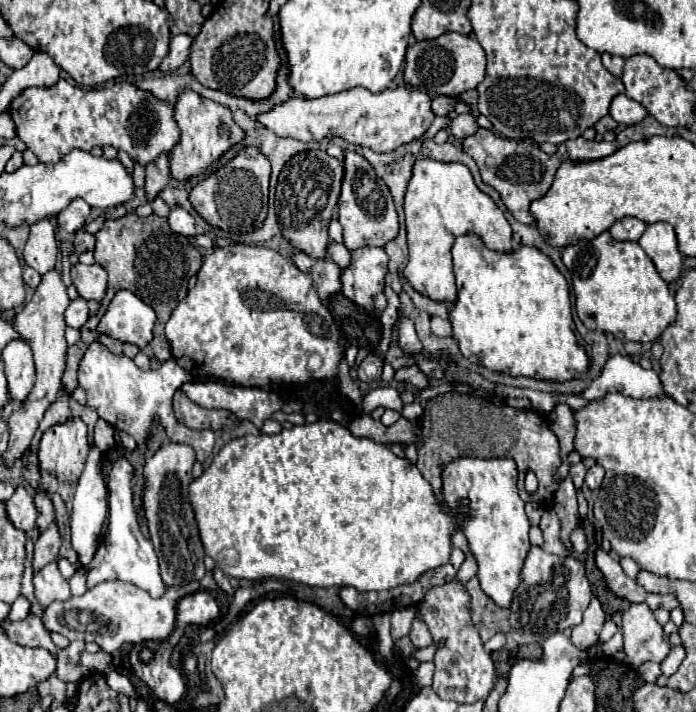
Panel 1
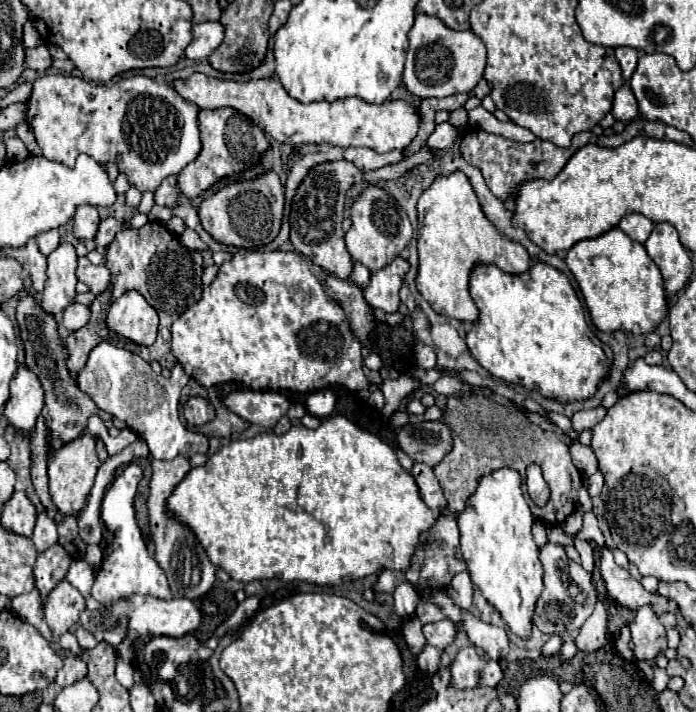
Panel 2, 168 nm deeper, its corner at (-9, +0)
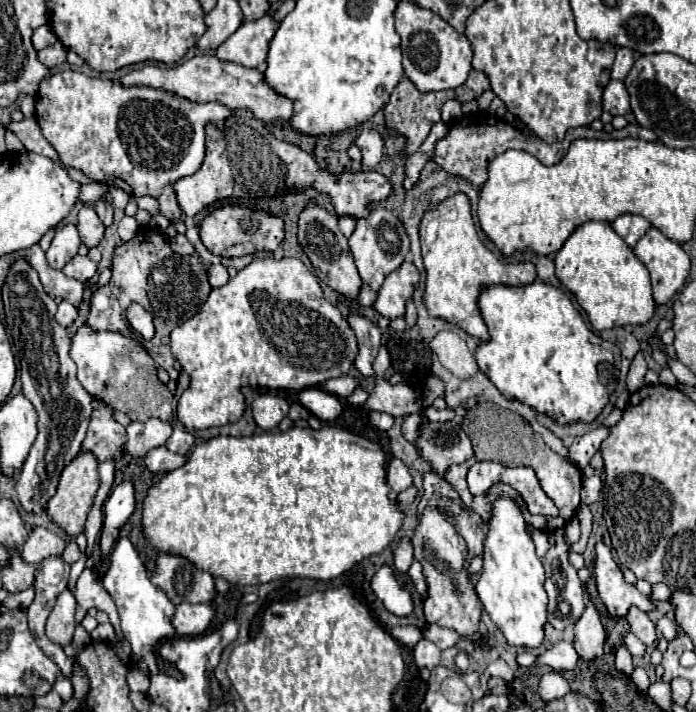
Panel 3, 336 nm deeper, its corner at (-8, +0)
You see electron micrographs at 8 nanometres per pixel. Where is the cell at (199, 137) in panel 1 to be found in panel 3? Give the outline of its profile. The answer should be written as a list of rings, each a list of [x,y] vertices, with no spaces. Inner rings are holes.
[[[234,111],[224,129],[206,125],[206,159],[202,167],[194,175],[182,177],[174,183],[178,205],[188,217],[198,215],[220,199],[272,199],[306,187],[314,187],[318,193],[328,195],[338,215],[350,215],[356,219],[366,219],[372,211],[372,205],[386,201],[394,191],[390,179],[376,171],[362,171],[356,175],[348,171],[338,175],[328,173],[310,153],[292,143],[276,139],[262,121],[256,121],[250,111]]]

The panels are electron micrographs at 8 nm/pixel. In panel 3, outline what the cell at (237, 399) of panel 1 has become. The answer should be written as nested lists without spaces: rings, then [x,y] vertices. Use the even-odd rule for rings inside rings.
[[[258,395],[254,399],[252,413],[254,413],[258,427],[262,427],[264,431],[270,431],[270,429],[276,429],[278,423],[288,415],[288,407],[290,405],[282,397]]]

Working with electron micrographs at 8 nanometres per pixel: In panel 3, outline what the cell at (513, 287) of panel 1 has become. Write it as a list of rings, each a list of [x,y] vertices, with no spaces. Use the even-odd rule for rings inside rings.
[[[534,281],[530,285],[486,287],[478,299],[482,317],[490,331],[490,341],[476,349],[476,361],[482,373],[498,387],[498,391],[512,401],[520,401],[538,413],[552,417],[558,425],[572,425],[576,421],[592,423],[608,405],[612,391],[618,385],[620,355],[600,335],[592,333],[582,315],[572,305],[570,297],[552,285]]]

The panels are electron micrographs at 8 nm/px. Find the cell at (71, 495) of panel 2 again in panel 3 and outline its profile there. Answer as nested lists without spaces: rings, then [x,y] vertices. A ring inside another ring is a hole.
[[[80,453],[70,465],[66,465],[66,469],[62,471],[60,483],[58,483],[58,493],[50,499],[50,505],[46,507],[48,517],[70,537],[76,537],[84,531],[84,523],[88,517],[88,511],[92,507],[94,495],[98,491],[98,461],[92,453]]]

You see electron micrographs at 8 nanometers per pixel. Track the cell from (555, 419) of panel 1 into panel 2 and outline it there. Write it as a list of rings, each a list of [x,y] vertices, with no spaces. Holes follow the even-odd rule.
[[[597,407],[597,409],[577,411],[577,413],[573,413],[571,423],[573,423],[573,429],[575,429],[577,433],[581,433],[583,429],[591,429],[593,425],[597,425],[597,423],[599,423],[603,417],[605,417],[605,409]]]

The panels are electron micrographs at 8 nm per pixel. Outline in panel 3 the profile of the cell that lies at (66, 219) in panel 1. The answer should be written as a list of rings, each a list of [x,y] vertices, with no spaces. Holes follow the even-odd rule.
[[[82,207],[78,213],[78,231],[86,247],[98,247],[104,237],[104,225],[92,207]]]

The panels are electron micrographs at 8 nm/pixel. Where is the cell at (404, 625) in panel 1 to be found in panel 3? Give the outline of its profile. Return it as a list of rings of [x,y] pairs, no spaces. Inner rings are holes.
[[[428,639],[420,641],[414,647],[414,663],[416,663],[418,669],[426,667],[426,669],[432,671],[434,667],[440,665],[440,649],[432,641],[428,641]]]

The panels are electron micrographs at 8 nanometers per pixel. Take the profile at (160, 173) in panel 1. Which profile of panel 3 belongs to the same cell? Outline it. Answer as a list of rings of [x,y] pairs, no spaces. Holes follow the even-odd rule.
[[[168,185],[162,195],[160,195],[160,213],[168,219],[168,221],[178,221],[182,217],[182,211],[180,211],[180,205],[176,201],[176,193],[174,189]]]

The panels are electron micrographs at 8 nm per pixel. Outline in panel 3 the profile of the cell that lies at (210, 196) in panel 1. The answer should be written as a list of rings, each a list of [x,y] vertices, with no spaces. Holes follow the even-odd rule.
[[[226,205],[218,211],[212,211],[202,221],[200,239],[210,253],[220,257],[242,257],[258,251],[276,251],[284,239],[284,221],[282,217],[268,215],[262,211]]]

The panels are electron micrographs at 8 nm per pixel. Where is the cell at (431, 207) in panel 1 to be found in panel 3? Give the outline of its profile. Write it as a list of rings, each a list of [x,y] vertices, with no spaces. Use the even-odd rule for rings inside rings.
[[[456,193],[424,215],[420,223],[420,241],[428,275],[424,293],[428,313],[432,317],[454,323],[480,341],[490,339],[486,323],[478,309],[480,291],[492,285],[528,285],[536,281],[536,269],[532,263],[504,263],[482,245],[472,221],[470,201],[464,193]]]

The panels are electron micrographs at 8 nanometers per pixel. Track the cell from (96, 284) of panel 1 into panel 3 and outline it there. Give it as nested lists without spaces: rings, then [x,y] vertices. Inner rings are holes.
[[[74,255],[64,267],[62,267],[62,273],[72,277],[72,279],[78,279],[78,281],[88,281],[94,273],[96,273],[96,263],[92,263],[88,257],[82,257],[82,255]]]

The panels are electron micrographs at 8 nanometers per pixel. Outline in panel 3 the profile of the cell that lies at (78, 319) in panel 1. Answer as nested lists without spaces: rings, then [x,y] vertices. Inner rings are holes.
[[[62,301],[62,303],[58,305],[58,311],[56,311],[56,321],[58,321],[62,327],[68,327],[68,325],[70,325],[76,317],[78,317],[78,311],[76,311],[76,307],[74,307],[72,303]]]

